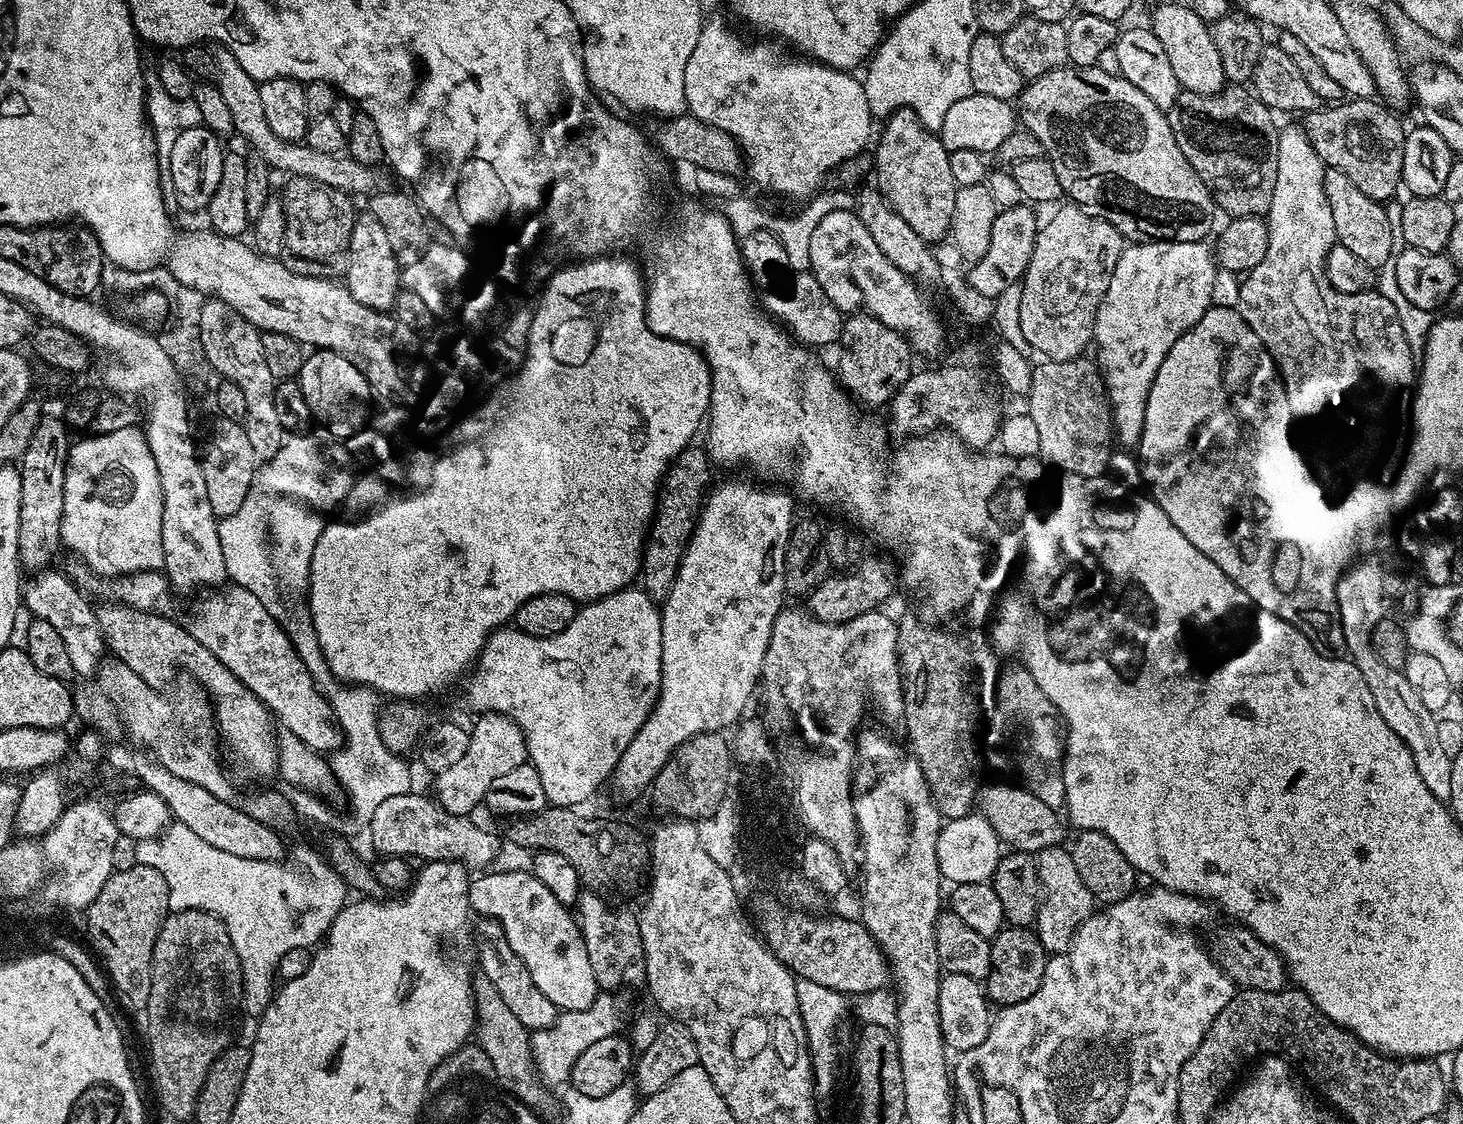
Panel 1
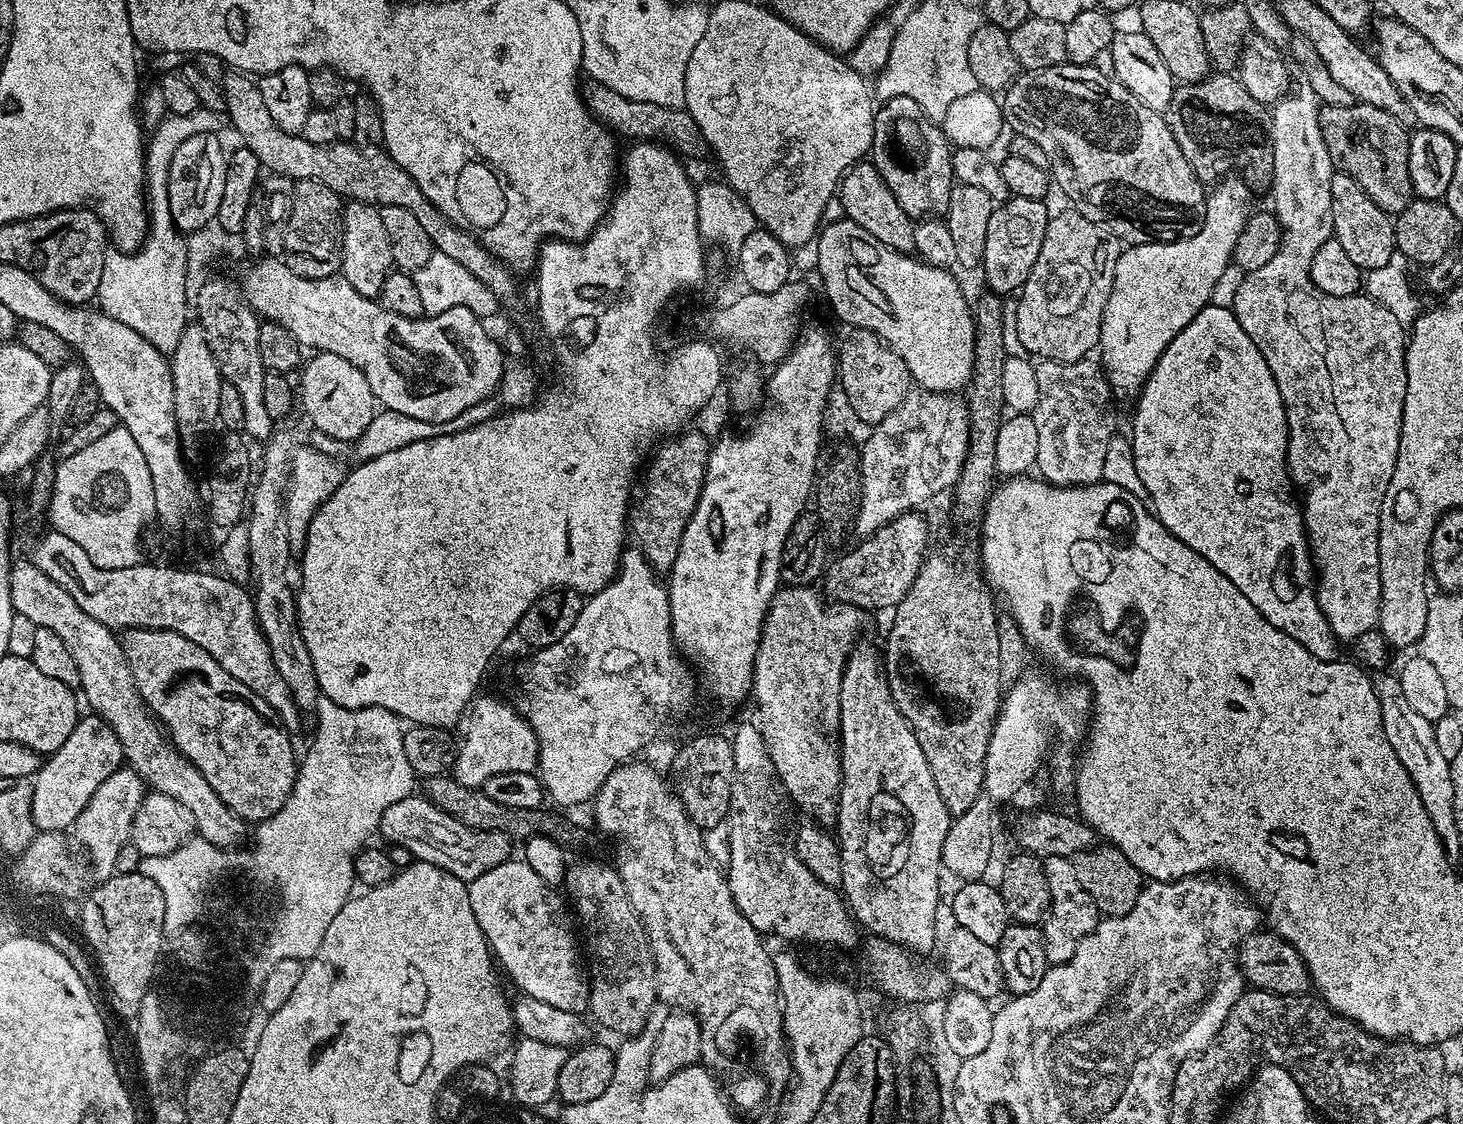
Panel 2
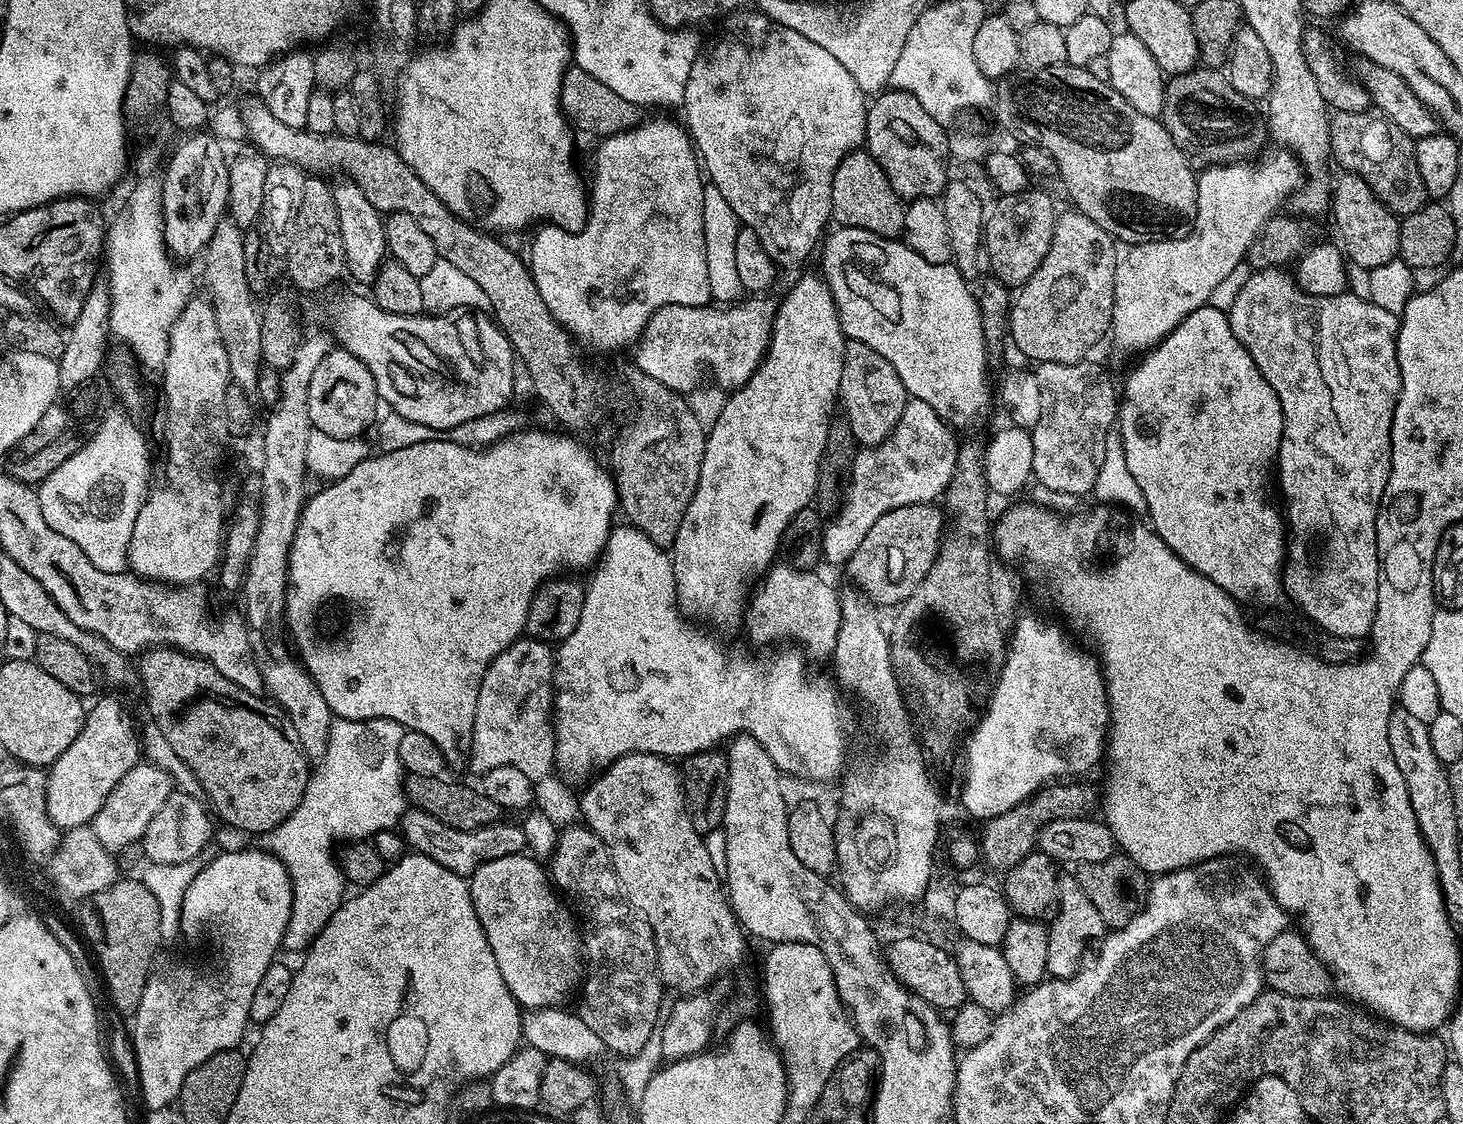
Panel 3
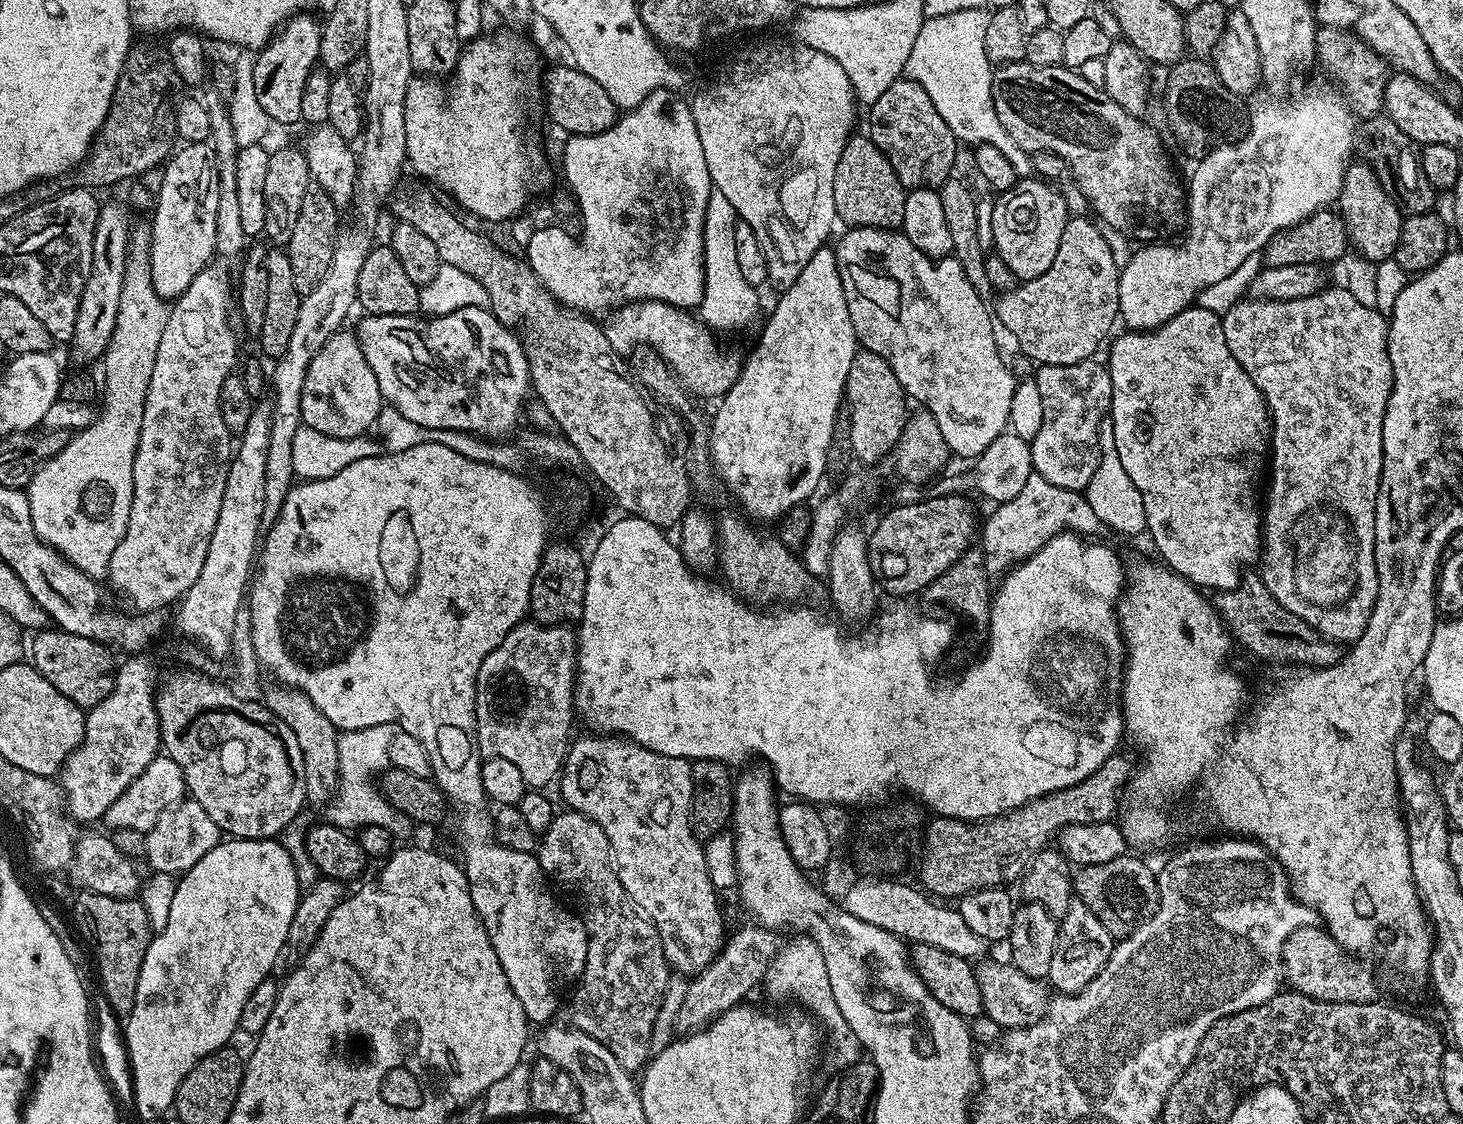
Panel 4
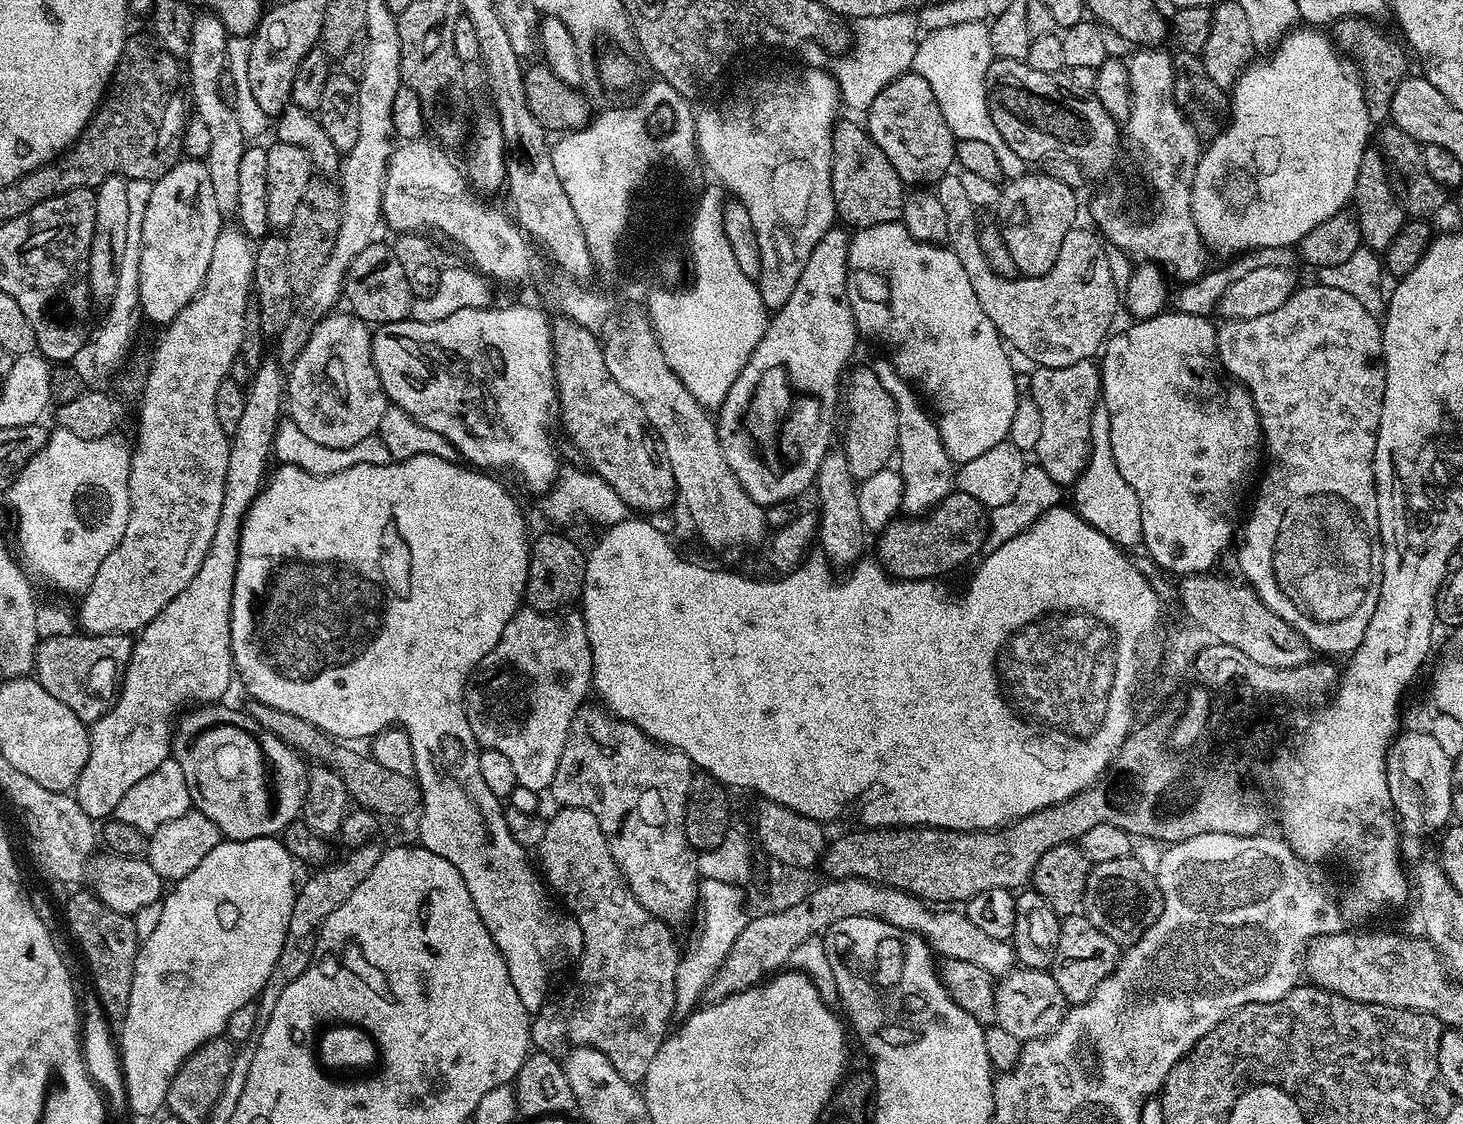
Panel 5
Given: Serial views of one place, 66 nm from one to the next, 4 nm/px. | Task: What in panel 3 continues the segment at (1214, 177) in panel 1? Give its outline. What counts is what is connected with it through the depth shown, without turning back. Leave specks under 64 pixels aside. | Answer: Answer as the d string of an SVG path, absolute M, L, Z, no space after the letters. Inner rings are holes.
M1197 66L1186 74L1171 77L1164 85L1164 110L1162 123L1164 128L1174 138L1174 142L1187 155L1189 161L1200 166L1214 164L1232 164L1244 162L1265 151L1270 140L1270 129L1265 117L1256 113L1257 105L1247 100L1228 81L1227 75L1221 69Z

